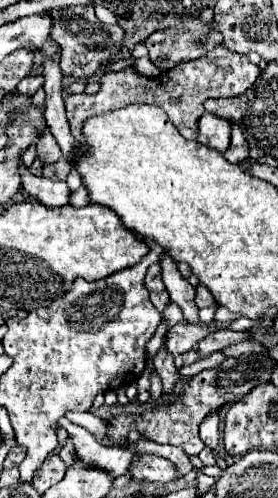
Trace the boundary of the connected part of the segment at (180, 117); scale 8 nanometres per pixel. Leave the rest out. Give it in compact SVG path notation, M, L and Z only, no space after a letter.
M209 53L201 59L181 63L158 77L145 77L135 73L131 67L119 73L105 73L101 79L101 89L95 95L69 95L65 97L65 111L71 123L73 137L85 147L83 123L89 117L103 115L113 109L123 109L127 105L159 105L179 129L185 139L197 139L197 121L205 113L203 103L211 97L237 97L243 95L259 77L259 67L247 57L235 53Z

